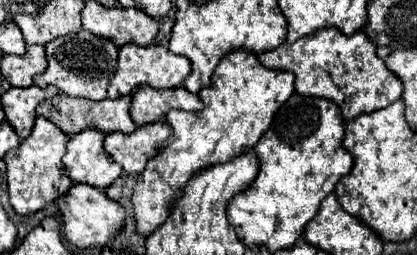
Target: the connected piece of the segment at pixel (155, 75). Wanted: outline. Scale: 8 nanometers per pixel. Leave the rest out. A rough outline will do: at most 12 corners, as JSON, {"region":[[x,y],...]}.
{"region":[[124,44],[108,98],[182,86],[190,60],[160,44]]}

